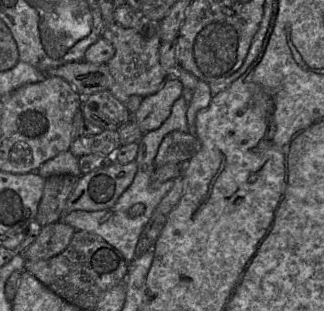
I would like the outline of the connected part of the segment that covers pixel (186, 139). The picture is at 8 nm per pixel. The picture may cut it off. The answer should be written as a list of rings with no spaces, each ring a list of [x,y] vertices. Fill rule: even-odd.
[[[173,131],[161,142],[154,165],[156,168],[169,163],[185,165],[199,149],[194,132]]]

